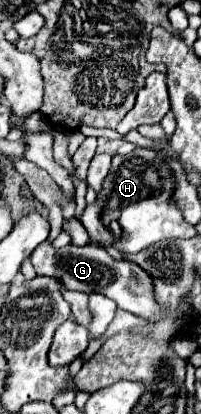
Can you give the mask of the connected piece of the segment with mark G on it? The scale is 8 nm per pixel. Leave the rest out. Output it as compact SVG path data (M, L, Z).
M43 241L33 251L31 263L33 263L37 275L57 279L71 291L83 291L83 293L95 291L95 293L101 293L101 295L113 299L117 303L117 307L131 311L137 317L161 319L163 309L159 307L159 303L155 303L151 277L143 269L133 265L131 261L113 259L101 247L73 247L73 245L69 245L63 249L55 249L49 241Z

